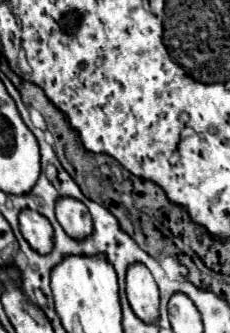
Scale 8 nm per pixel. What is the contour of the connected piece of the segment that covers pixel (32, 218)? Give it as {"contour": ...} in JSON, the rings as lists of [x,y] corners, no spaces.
{"contour":[[[31,208],[21,210],[19,228],[25,240],[31,244],[31,248],[35,248],[37,252],[45,254],[49,252],[49,248],[53,248],[53,228],[49,220],[37,210],[31,210]]]}

